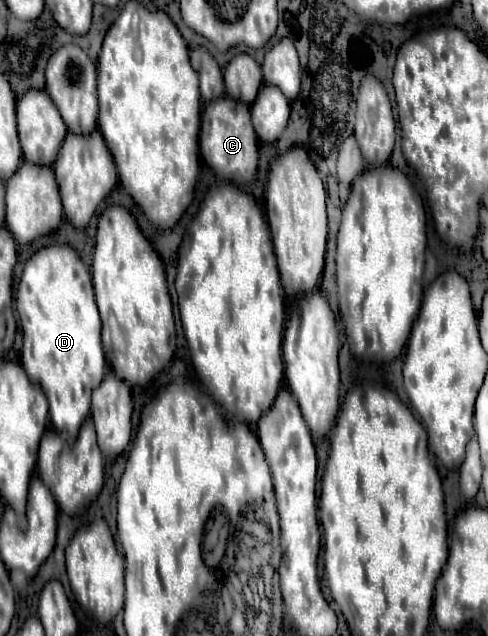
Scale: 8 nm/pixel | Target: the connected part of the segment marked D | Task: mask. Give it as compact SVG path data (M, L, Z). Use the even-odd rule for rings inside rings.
M56 242L32 254L20 278L16 310L24 332L20 362L28 378L42 384L54 430L74 440L90 414L90 394L104 376L106 356L100 342L102 326L94 304L92 276L70 244Z

